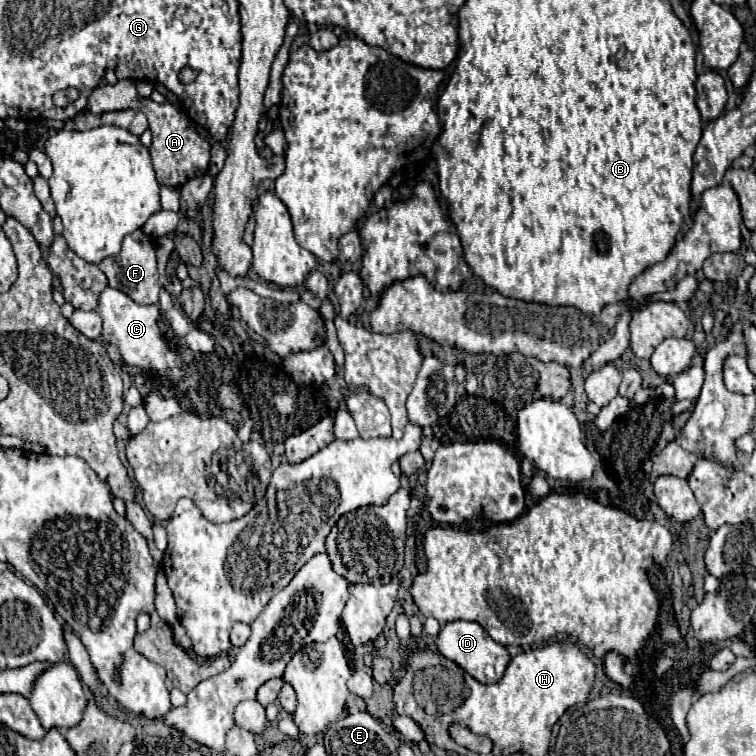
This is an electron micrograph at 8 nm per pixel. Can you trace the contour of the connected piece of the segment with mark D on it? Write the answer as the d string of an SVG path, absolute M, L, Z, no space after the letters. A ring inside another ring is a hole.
M473 621L447 623L437 637L437 649L441 655L455 661L463 671L467 671L471 677L475 677L479 683L483 684L501 681L501 677L509 665L509 659L511 659L509 651L503 645L495 643L489 637L489 633L479 623L473 623Z

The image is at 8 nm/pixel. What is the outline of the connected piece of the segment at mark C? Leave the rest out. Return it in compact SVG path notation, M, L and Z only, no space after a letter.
M105 287L105 291L99 295L97 313L103 319L103 333L101 337L107 343L117 343L119 353L125 363L137 365L141 369L157 369L163 371L171 379L181 379L185 375L183 361L175 349L167 345L163 339L157 319L159 319L159 307L157 305L139 305L133 299L129 299L125 293Z

